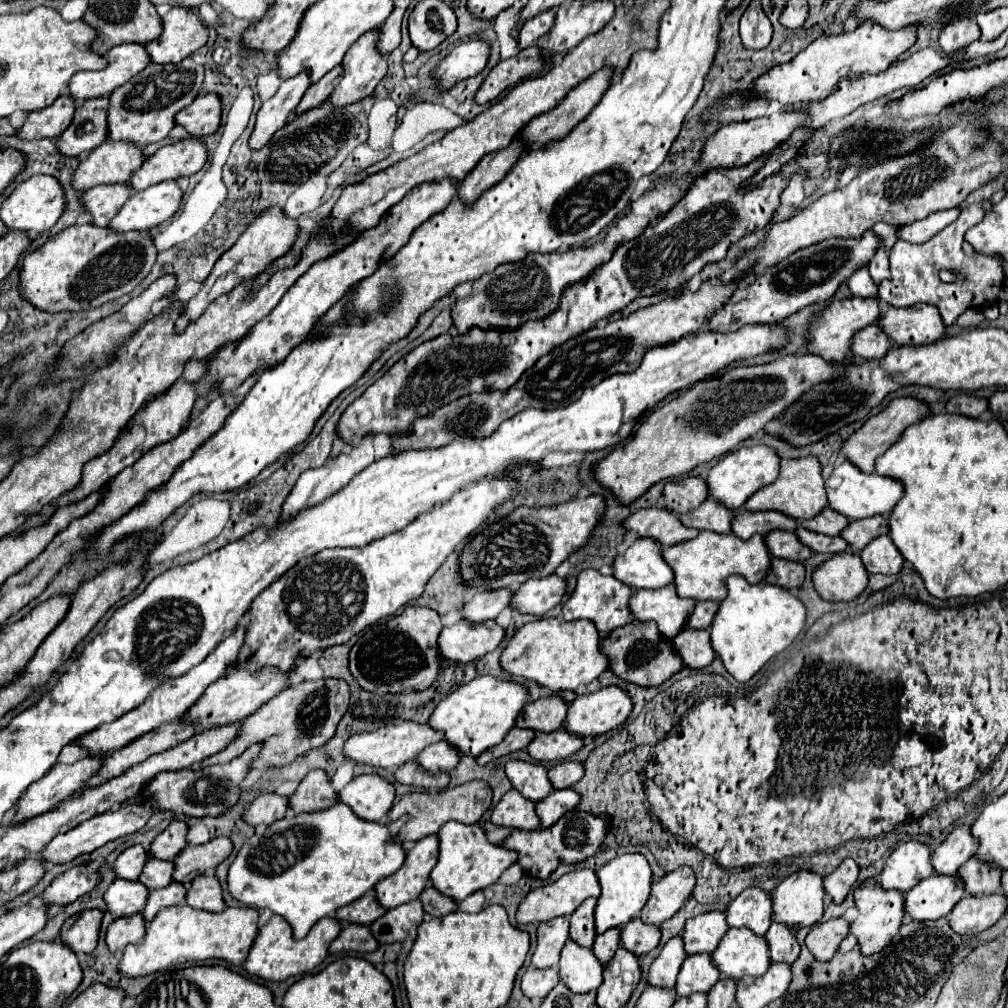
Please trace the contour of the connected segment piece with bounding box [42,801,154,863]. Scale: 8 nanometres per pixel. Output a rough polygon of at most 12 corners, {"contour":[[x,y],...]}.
{"contour":[[128,803],[60,833],[42,851],[72,861],[148,823],[154,807]]}

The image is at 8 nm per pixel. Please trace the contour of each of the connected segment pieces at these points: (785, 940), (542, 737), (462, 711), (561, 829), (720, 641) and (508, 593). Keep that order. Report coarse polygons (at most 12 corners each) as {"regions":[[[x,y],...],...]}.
{"regions":[[[772,923],[768,939],[772,963],[794,963],[800,953],[792,927]],[[566,729],[538,733],[528,745],[536,761],[560,761],[582,745]],[[482,675],[440,701],[428,725],[460,753],[498,745],[526,685]],[[568,811],[552,827],[514,829],[518,851],[532,877],[602,851],[608,819]],[[732,575],[710,625],[712,647],[744,683],[784,651],[806,605]],[[476,591],[462,609],[464,619],[496,619],[514,591]]]}

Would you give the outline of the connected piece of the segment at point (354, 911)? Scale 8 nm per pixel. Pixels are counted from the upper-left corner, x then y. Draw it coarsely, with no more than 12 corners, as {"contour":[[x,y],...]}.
{"contour":[[374,891],[340,907],[342,923],[370,925],[388,909]]}

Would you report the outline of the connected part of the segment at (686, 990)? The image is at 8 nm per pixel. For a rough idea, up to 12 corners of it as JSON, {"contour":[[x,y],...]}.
{"contour":[[710,953],[688,955],[678,995],[706,993],[720,979]]}

